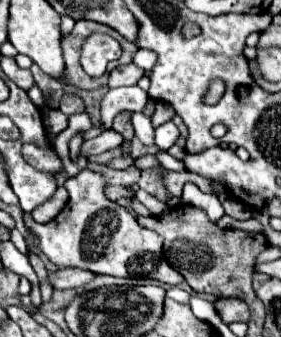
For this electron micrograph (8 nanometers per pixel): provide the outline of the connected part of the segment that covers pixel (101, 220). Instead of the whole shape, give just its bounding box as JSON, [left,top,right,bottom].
[24,168,182,286]

